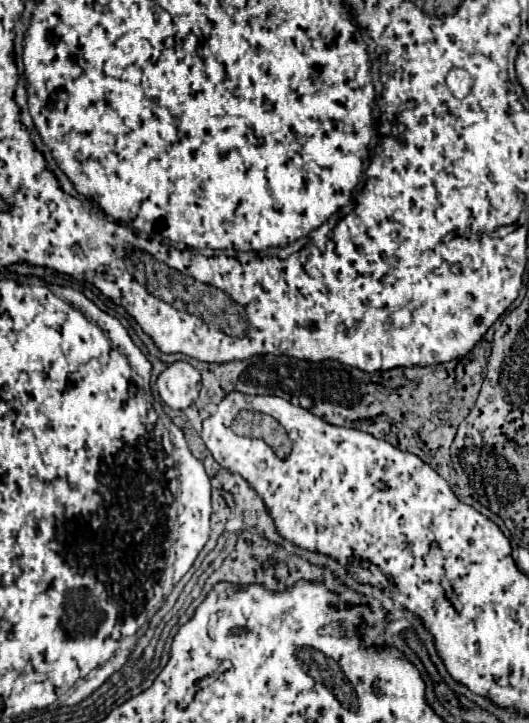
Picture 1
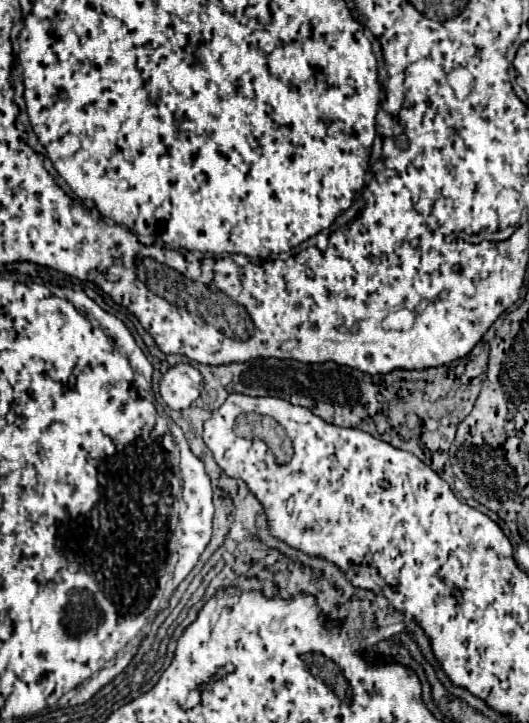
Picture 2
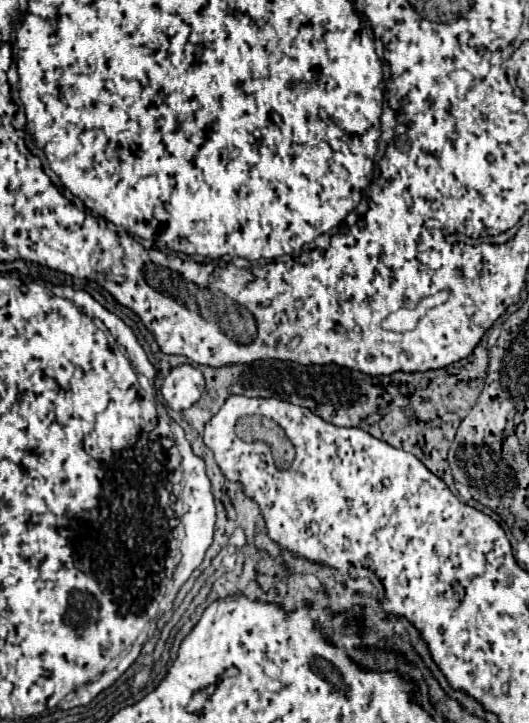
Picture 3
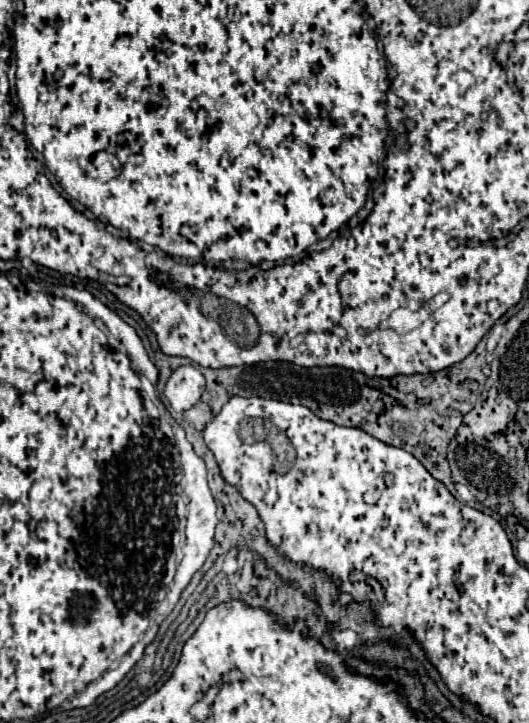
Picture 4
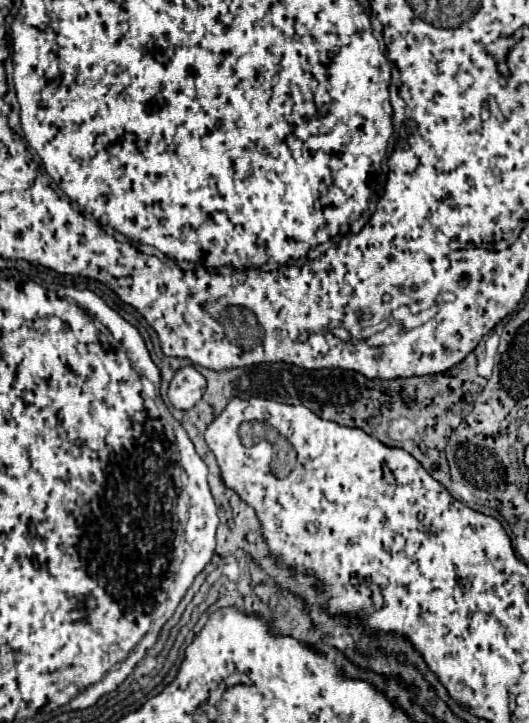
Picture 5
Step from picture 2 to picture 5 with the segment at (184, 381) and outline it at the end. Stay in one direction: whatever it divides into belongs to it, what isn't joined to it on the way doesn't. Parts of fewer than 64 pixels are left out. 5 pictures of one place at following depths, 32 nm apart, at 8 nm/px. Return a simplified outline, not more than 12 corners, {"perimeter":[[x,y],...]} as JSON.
{"perimeter":[[180,368],[168,388],[178,410],[190,410],[206,392],[204,376]]}

